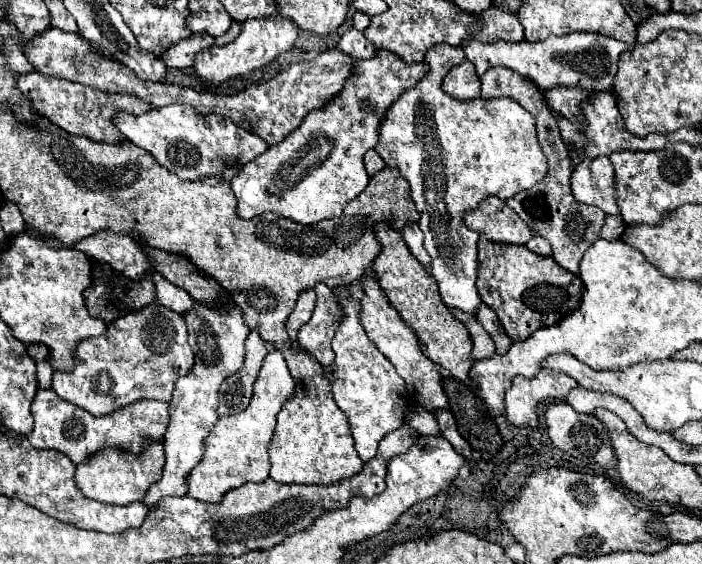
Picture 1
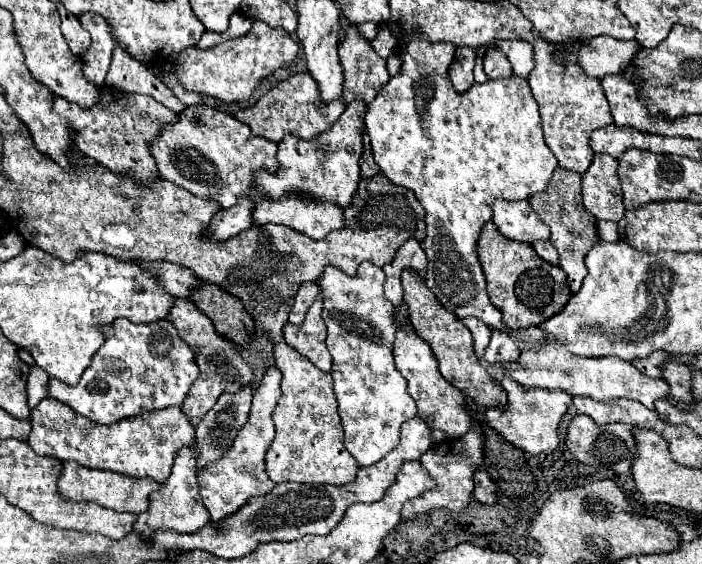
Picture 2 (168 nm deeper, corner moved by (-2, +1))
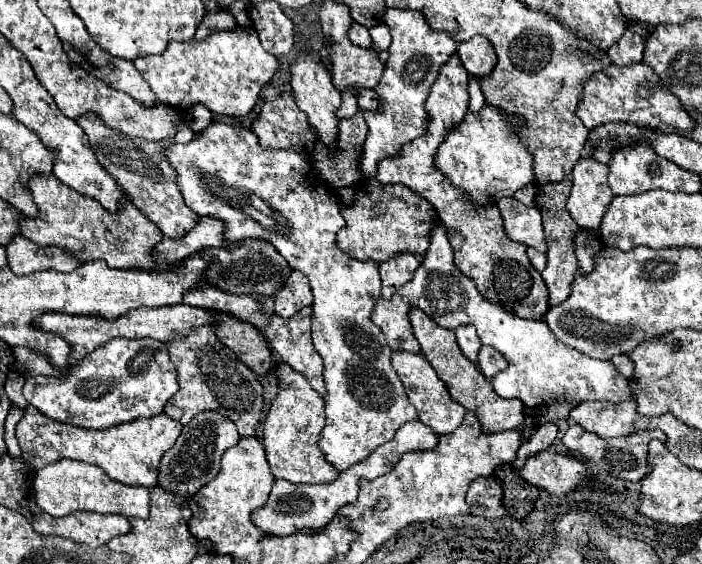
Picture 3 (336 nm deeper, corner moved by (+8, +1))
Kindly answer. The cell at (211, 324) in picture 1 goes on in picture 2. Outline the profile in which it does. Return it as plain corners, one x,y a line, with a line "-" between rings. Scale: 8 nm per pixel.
197,438
191,442
191,446
183,446
173,462
173,472
169,474
167,482
161,484
159,490
155,490
149,496
149,510
139,514
137,522
133,524
133,530
143,534
145,538
151,536
155,530
175,530
175,532
197,532
209,522
207,508
201,502
199,486
197,486

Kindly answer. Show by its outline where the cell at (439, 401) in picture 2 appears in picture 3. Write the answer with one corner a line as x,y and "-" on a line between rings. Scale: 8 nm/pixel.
393,352
391,364
393,364
393,370
399,374
399,378
401,378
403,386
405,386
405,392
409,396
409,402
417,408
419,420
423,424
427,424
429,428
433,428
435,434
449,434
451,430
455,430
457,426
461,426
461,422
465,418
465,408
461,404
457,404
449,396
445,382
435,374
433,366
427,362
427,358
423,354

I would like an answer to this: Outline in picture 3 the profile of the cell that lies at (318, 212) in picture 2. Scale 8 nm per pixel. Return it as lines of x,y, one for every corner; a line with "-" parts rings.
213,122
209,128
199,132
189,144
173,144
165,154
177,170
177,184
185,204
199,216
221,220
225,226
225,240
265,240
287,260
293,270
299,270
309,278
313,288
313,346
325,362
323,376
327,386
327,422
319,438
319,448
325,460
337,472
343,472
367,458
377,446
389,442
405,422
417,420
417,410
407,400
403,384
391,368
391,350
385,342
385,336
379,326
371,322
371,310
381,296
381,278
377,266
371,260
355,260
337,246
337,232
345,226
345,220
339,212
337,196
317,180
313,166
297,152
261,148
251,130
219,122

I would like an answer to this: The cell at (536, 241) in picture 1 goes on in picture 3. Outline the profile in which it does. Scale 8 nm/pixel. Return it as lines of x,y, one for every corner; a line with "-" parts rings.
527,248
527,256
529,256
529,260
531,260
535,270
539,270
539,272
545,270
545,264
547,264
547,256
545,254
541,254
541,252
533,250
533,248

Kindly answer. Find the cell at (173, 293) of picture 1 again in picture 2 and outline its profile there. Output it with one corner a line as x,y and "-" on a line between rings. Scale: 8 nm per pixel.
175,298
173,308
169,312
169,320
177,326
179,336
195,350
195,360
199,364
199,378
193,382
181,410
191,418
191,420
201,420
217,402
217,398
223,392
237,392
243,384
253,380
253,370
249,368
249,364
241,358
239,350
235,346
231,346
229,342
225,342
213,328
211,320
193,304
187,302
185,298

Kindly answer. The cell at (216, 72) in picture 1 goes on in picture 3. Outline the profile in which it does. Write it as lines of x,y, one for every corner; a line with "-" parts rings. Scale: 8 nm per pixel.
237,26
229,32
213,32
205,40
173,40
161,54
137,58
135,66
161,104
183,110
203,104
215,114
237,118
251,114
261,88
277,70
277,60
261,46
251,26

